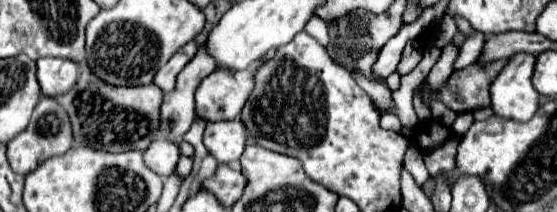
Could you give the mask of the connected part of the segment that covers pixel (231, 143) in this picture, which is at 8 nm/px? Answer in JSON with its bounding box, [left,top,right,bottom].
[204,119,246,165]

